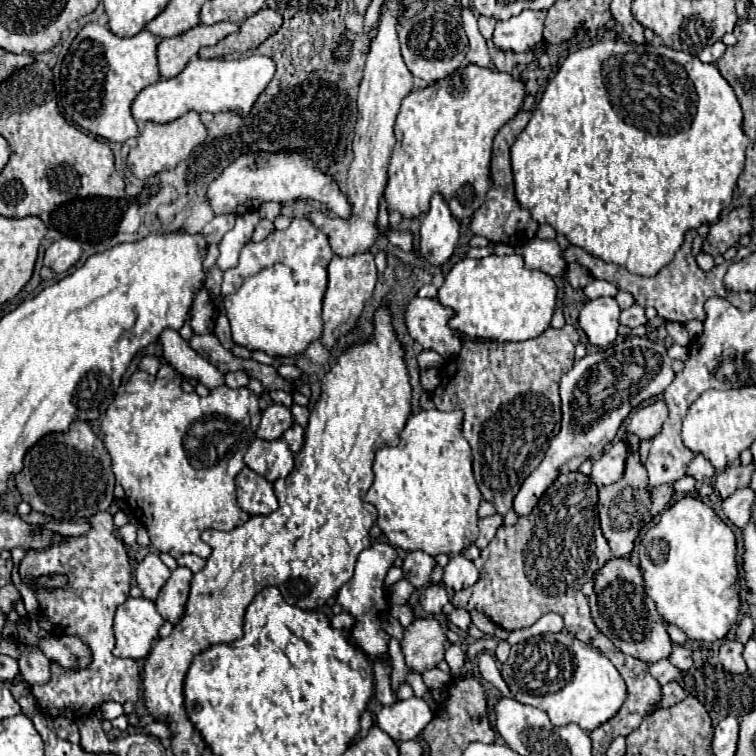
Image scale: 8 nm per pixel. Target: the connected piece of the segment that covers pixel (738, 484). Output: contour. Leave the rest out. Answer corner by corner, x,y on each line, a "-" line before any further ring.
741,464
739,466
729,466
725,472
717,474
715,488
719,490
721,498
729,498
735,490
749,486
749,480
751,480
753,472
755,472
755,464
749,464
749,466
741,466

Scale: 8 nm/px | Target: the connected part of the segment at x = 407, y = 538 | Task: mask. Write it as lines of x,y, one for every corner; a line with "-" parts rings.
421,410
409,416
401,432
401,440
395,448
377,450
373,462
375,480
367,494
363,496
363,502
369,502
377,508
379,512
377,526
383,530
383,534
395,548
401,548
405,552
423,550
431,556
441,552
455,556
477,540
479,534
477,508
481,502
481,492
473,478
471,448
461,434
461,420
463,420
461,410
453,412

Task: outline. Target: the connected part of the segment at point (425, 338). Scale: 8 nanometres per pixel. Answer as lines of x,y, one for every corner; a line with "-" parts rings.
413,296
405,306
405,324
411,338
425,350
439,352
445,360
453,360
461,350
461,340
449,328
453,310
441,306
435,298

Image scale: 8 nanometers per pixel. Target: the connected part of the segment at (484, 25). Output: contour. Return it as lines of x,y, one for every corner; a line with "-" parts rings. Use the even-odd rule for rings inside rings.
479,16
479,32
483,34
485,40
491,40
493,30
495,30
495,18
487,18
487,16

